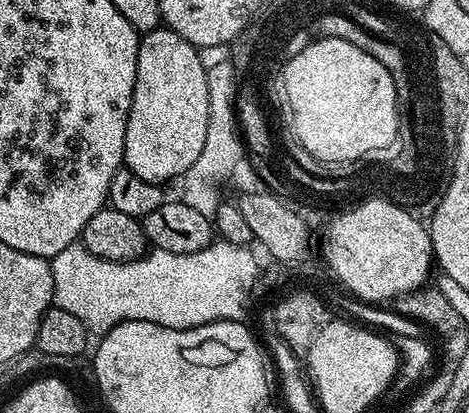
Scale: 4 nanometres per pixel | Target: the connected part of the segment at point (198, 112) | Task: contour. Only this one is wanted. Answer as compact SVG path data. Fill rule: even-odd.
M158 26L144 33L137 45L137 69L131 98L131 110L127 118L124 167L130 168L139 178L166 182L181 178L191 169L202 153L206 141L208 118L207 72L201 54L187 38L175 34L169 28Z

